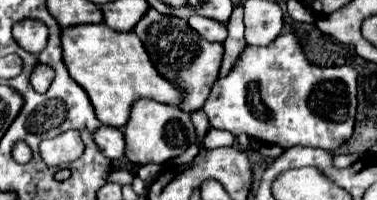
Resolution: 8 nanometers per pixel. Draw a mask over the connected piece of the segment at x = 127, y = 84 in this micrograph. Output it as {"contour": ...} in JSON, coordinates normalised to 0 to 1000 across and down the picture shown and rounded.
{"contour":[[[279,115],[263,125],[199,125],[162,155],[167,315],[188,395],[236,475],[257,595],[273,625],[321,645],[337,615],[342,535],[358,495],[406,495],[443,525],[475,525],[480,465],[443,415],[406,335],[374,195],[342,165],[310,165]]]}

